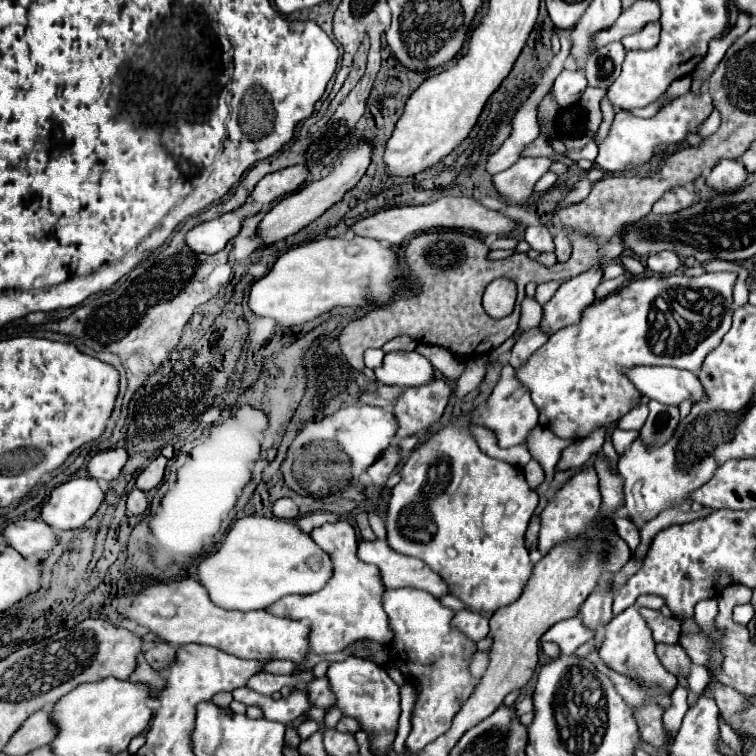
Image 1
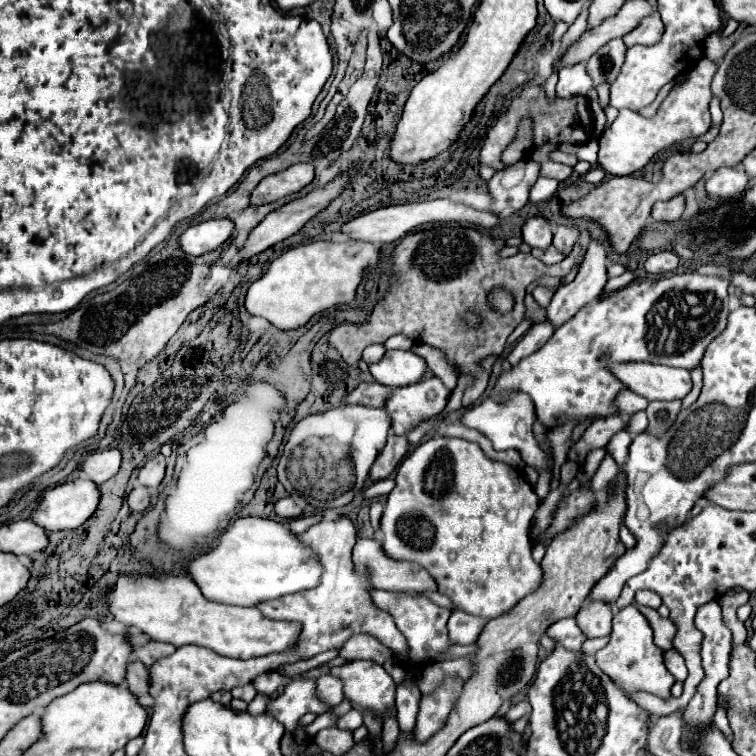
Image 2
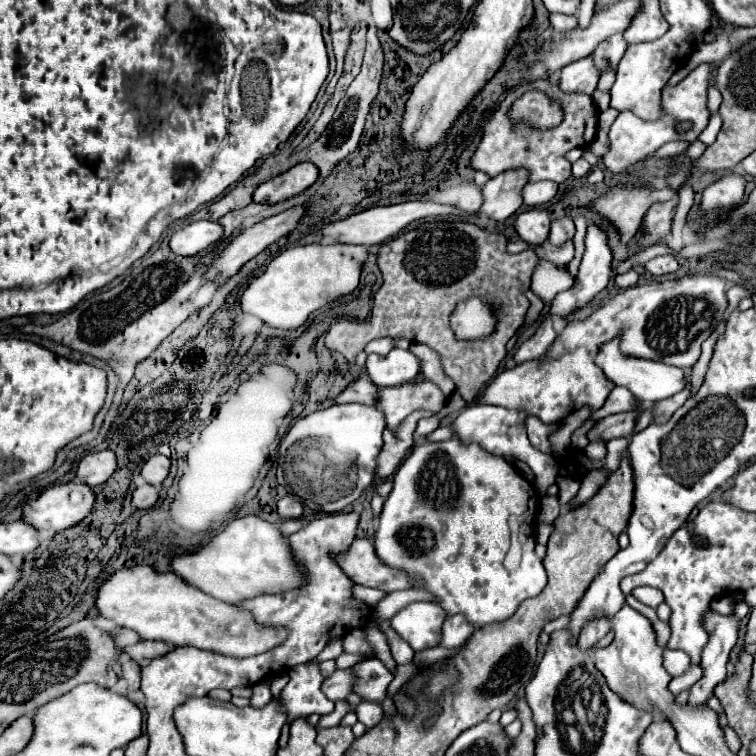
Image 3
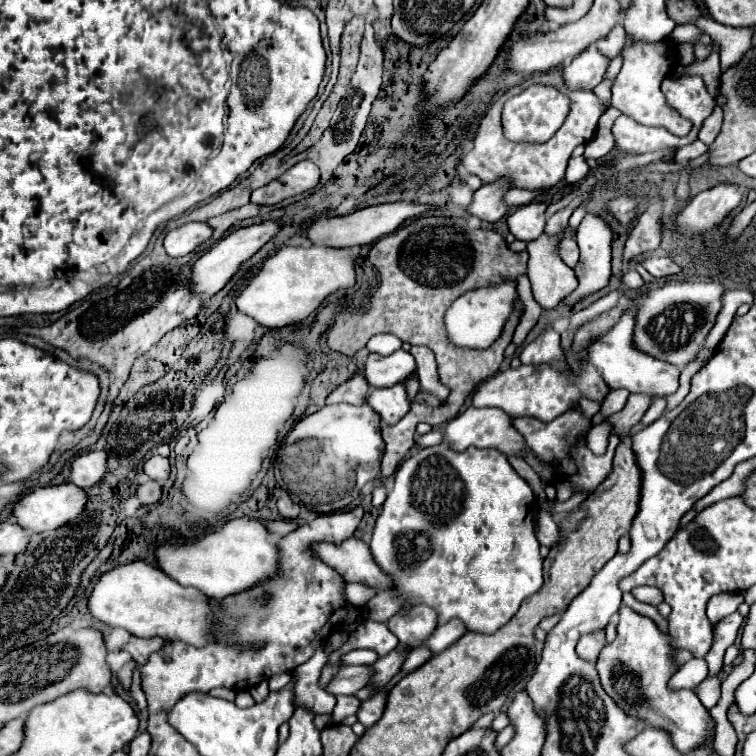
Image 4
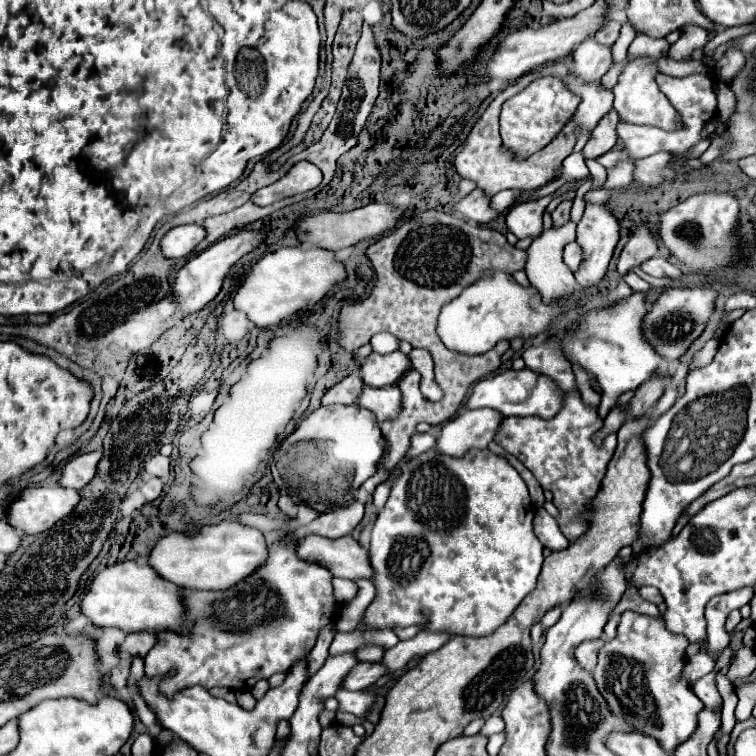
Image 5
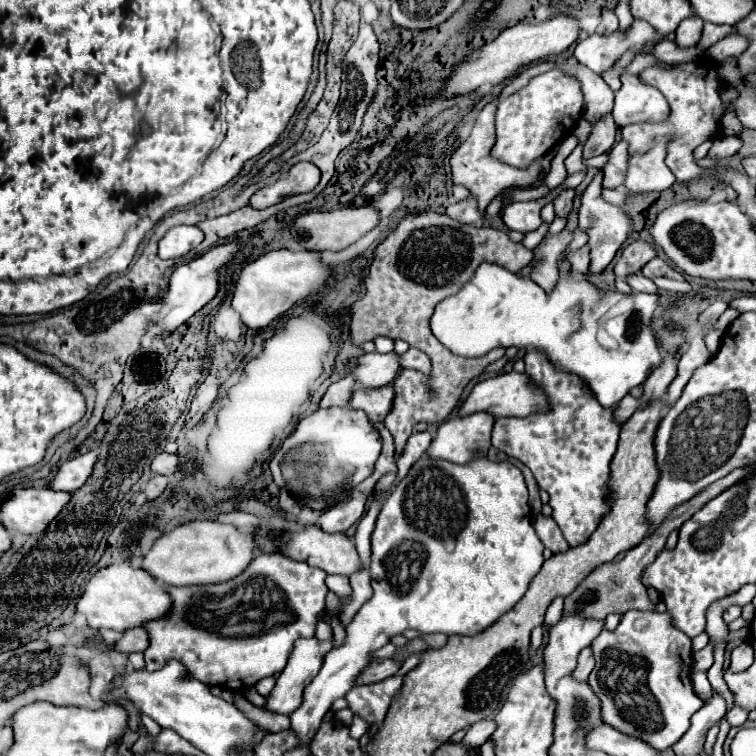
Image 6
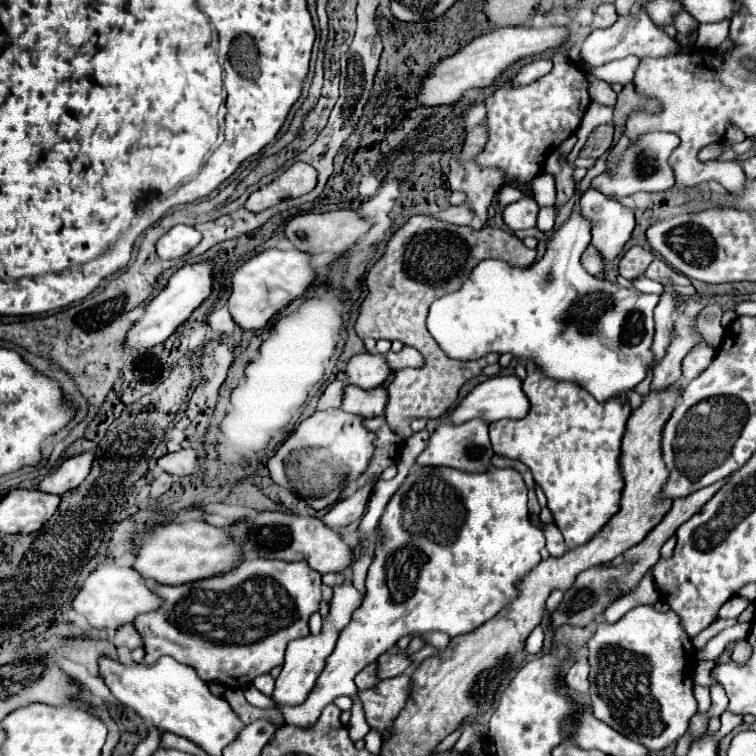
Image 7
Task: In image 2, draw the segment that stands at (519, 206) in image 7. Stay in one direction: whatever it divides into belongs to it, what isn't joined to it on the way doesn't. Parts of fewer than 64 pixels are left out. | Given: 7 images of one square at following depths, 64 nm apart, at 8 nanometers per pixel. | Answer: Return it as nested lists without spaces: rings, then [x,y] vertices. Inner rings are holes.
[[[530,218],[522,228],[522,240],[532,248],[548,248],[552,244],[550,224],[544,218]]]

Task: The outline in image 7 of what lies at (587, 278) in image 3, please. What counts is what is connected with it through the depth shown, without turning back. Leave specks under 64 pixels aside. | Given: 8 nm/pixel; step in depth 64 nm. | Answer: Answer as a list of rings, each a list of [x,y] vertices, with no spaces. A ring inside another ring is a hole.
[[[588,188],[581,197],[584,218],[592,224],[592,244],[604,262],[614,260],[634,230],[634,212]]]

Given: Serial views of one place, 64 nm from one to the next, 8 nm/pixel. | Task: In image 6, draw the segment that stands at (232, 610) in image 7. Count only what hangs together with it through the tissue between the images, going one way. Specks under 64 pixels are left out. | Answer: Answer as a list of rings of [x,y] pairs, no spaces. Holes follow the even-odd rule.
[[[274,552],[260,554],[228,584],[170,588],[170,616],[146,624],[150,636],[150,646],[144,652],[146,670],[160,670],[174,658],[186,668],[190,678],[206,686],[224,686],[232,692],[282,672],[294,642],[316,634],[328,594],[326,576],[324,570]]]

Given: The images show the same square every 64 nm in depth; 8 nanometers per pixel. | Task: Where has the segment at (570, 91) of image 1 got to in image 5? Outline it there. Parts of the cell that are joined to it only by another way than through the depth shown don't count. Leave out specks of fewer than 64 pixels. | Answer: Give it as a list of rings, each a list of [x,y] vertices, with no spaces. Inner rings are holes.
[[[594,38],[584,40],[574,50],[572,58],[572,74],[584,82],[598,82],[612,66],[612,54],[610,48],[604,48],[602,44],[596,44]]]

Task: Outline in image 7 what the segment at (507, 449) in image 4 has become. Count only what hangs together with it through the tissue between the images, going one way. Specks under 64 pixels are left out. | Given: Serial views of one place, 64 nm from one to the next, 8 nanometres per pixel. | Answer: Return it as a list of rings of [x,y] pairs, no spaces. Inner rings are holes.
[[[474,418],[464,424],[452,424],[452,422],[440,424],[434,430],[434,434],[430,436],[428,446],[418,456],[416,464],[420,464],[420,466],[452,466],[452,468],[460,468],[466,472],[480,472],[480,470],[486,470],[486,466],[490,466],[490,458],[492,458],[492,446],[490,446],[490,438],[488,438],[488,422]]]

